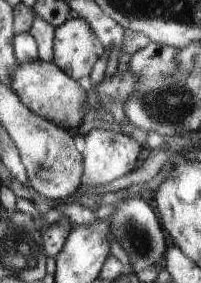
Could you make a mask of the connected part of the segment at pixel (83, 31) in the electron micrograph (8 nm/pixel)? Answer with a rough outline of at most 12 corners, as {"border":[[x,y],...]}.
{"border":[[84,18],[55,29],[53,62],[88,78],[102,40]]}

